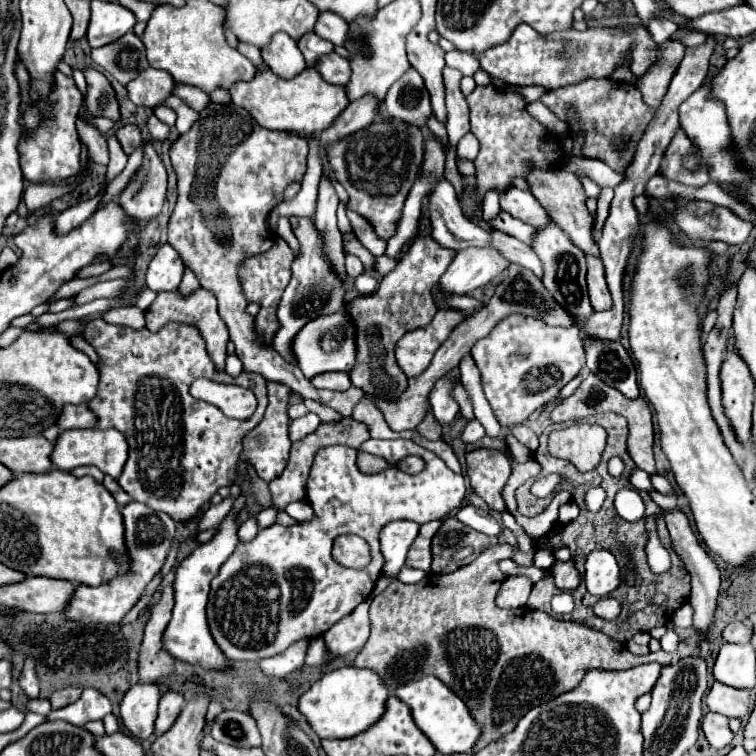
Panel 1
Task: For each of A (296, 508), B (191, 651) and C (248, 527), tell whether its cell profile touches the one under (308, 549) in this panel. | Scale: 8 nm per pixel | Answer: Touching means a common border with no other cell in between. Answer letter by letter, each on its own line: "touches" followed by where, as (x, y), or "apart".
A: touches (311, 509)
B: touches (206, 605)
C: touches (253, 538)

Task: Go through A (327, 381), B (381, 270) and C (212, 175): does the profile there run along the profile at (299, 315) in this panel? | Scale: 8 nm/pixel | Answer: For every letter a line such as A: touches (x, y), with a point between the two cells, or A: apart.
A: apart
B: apart
C: touches (283, 356)

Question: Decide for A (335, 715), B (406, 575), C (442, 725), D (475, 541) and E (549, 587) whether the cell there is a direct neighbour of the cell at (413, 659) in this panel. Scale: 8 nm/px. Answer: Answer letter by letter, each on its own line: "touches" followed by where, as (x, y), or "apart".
A: touches (376, 674)
B: touches (410, 583)
C: touches (454, 694)
D: touches (445, 573)
E: touches (546, 612)

